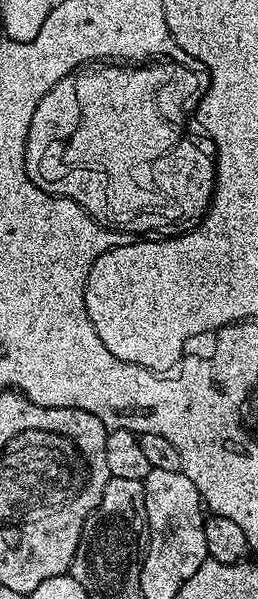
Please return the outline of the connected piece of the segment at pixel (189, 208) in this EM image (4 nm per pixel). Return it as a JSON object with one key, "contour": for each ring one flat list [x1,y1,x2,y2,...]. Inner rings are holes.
{"contour":[[156,60,151,64,104,64,100,67,102,67,101,70,96,70,93,74,81,74,84,72,80,72,75,75,81,118,78,120,73,135,70,136,64,146,65,160,75,166,89,166,92,170,104,174,110,183,110,193,115,205,120,206,120,210,153,209,161,219,196,217,199,219,212,205,212,191,216,188,216,167,213,155,209,151,207,154,206,151,199,150,190,139,184,138,184,121,187,120,188,114,190,118,190,111,200,105,202,78,200,82,199,76,194,71,187,70,187,65,184,62,173,62,171,60]]}

